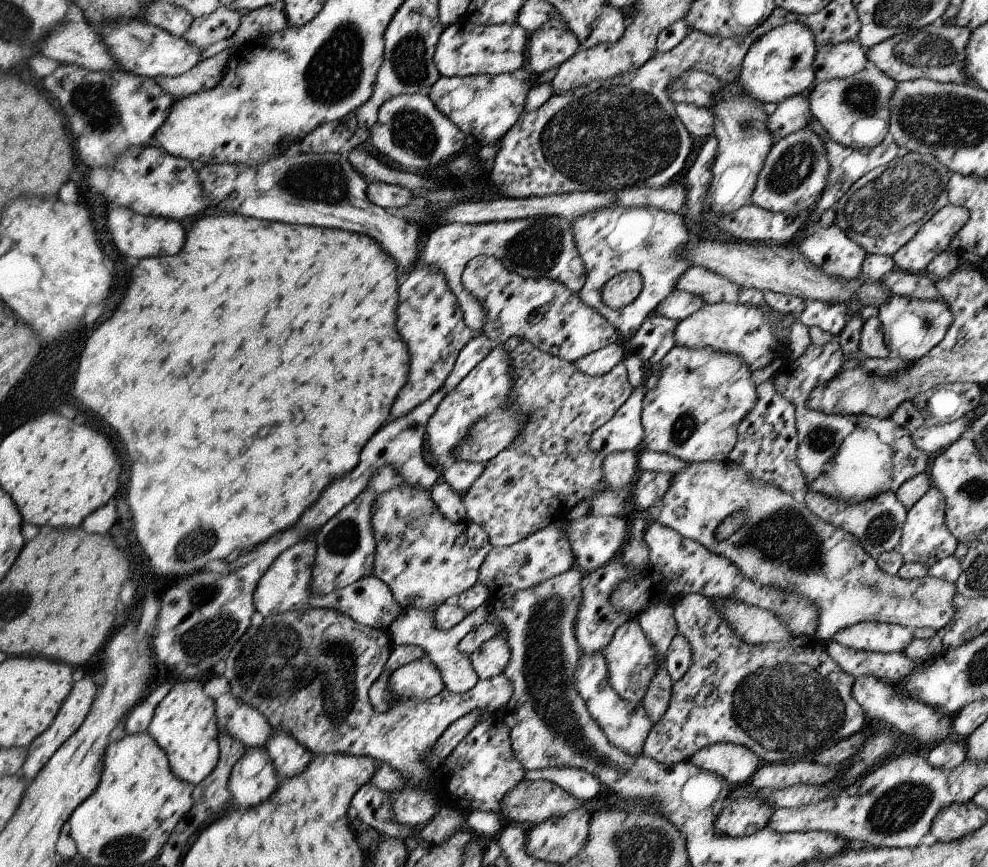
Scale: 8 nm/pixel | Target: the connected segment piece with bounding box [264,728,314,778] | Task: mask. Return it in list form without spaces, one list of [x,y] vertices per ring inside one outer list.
[[[274,728],[273,735],[264,749],[271,753],[280,778],[298,777],[314,758],[314,754],[293,736]]]

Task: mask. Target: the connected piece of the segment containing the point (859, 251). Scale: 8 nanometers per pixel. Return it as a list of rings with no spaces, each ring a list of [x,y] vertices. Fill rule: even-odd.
[[[836,224],[818,227],[806,235],[799,244],[798,251],[829,275],[845,279],[860,279],[861,266],[867,252],[858,246]]]

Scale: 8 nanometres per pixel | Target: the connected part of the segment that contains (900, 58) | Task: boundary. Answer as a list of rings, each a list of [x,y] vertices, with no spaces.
[[[932,23],[922,29],[910,29],[897,34],[866,52],[870,62],[897,82],[930,79],[941,83],[967,85],[972,82],[965,73],[965,50],[970,35],[971,30],[968,27]]]

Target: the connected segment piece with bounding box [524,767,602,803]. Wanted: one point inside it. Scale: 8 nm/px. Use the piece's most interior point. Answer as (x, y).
(582, 786)

